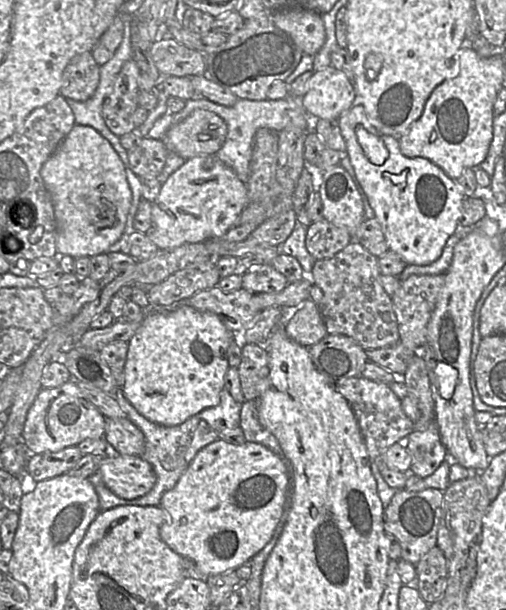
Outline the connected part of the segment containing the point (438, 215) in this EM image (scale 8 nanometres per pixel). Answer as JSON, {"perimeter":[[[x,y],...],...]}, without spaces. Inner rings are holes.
{"perimeter":[[[362,104],[352,107],[338,118],[341,135],[346,143],[346,153],[354,169],[356,178],[362,187],[370,207],[379,221],[389,250],[397,253],[408,265],[429,265],[442,254],[448,238],[458,227],[465,198],[462,187],[450,178],[439,166],[423,157],[404,156],[399,147],[399,138],[380,133],[369,121]],[[357,126],[362,126],[369,133],[381,136],[389,155],[382,165],[375,165],[365,156],[356,137]]]}

